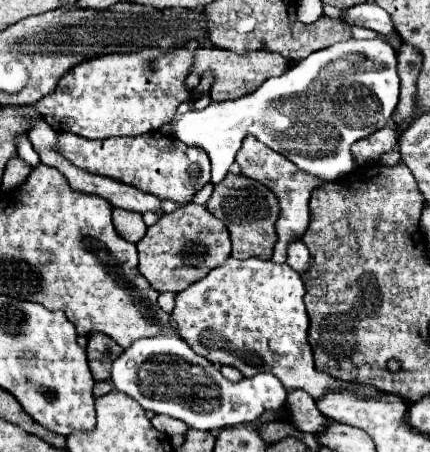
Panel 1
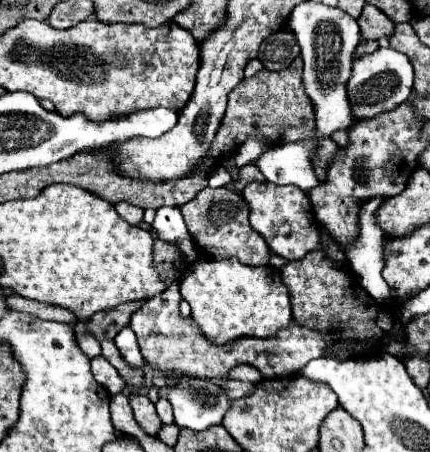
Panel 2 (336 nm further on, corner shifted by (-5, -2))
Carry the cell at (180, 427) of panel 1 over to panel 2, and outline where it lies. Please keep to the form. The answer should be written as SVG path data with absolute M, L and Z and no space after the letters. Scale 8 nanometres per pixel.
M161 397L155 403L155 407L157 407L157 413L159 413L159 417L161 417L163 423L173 423L173 409L171 409L171 403L165 397Z

